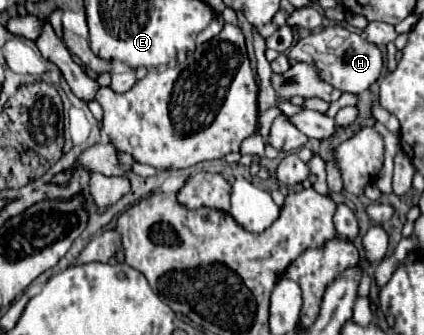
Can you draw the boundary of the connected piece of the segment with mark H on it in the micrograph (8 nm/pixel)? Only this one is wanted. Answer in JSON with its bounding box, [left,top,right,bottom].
[289,25,383,93]

